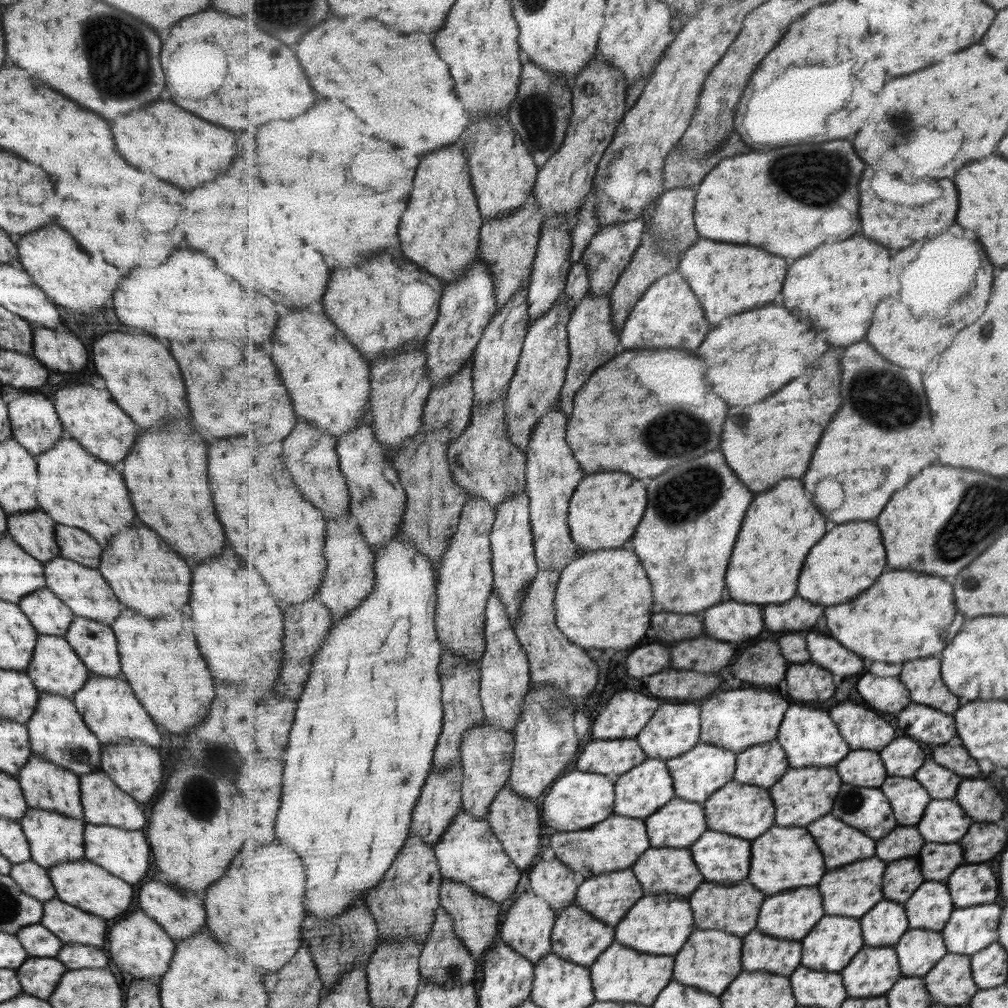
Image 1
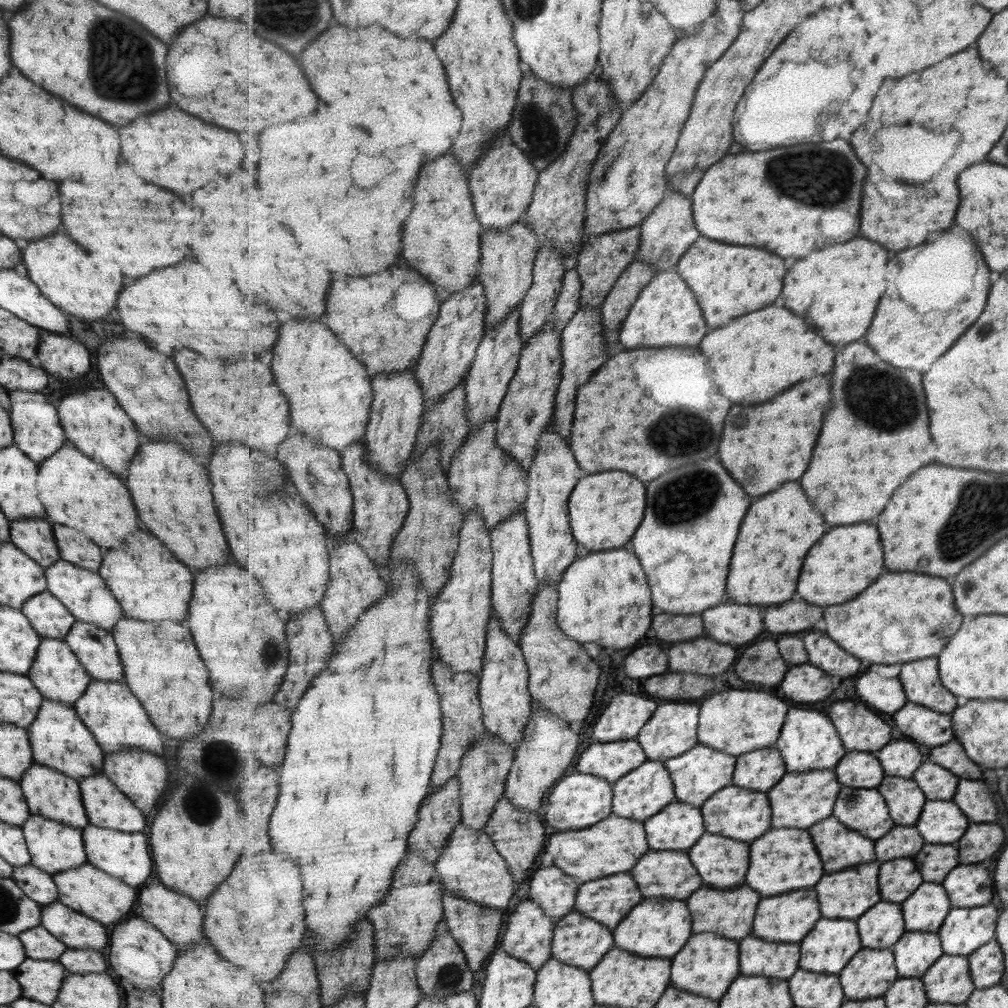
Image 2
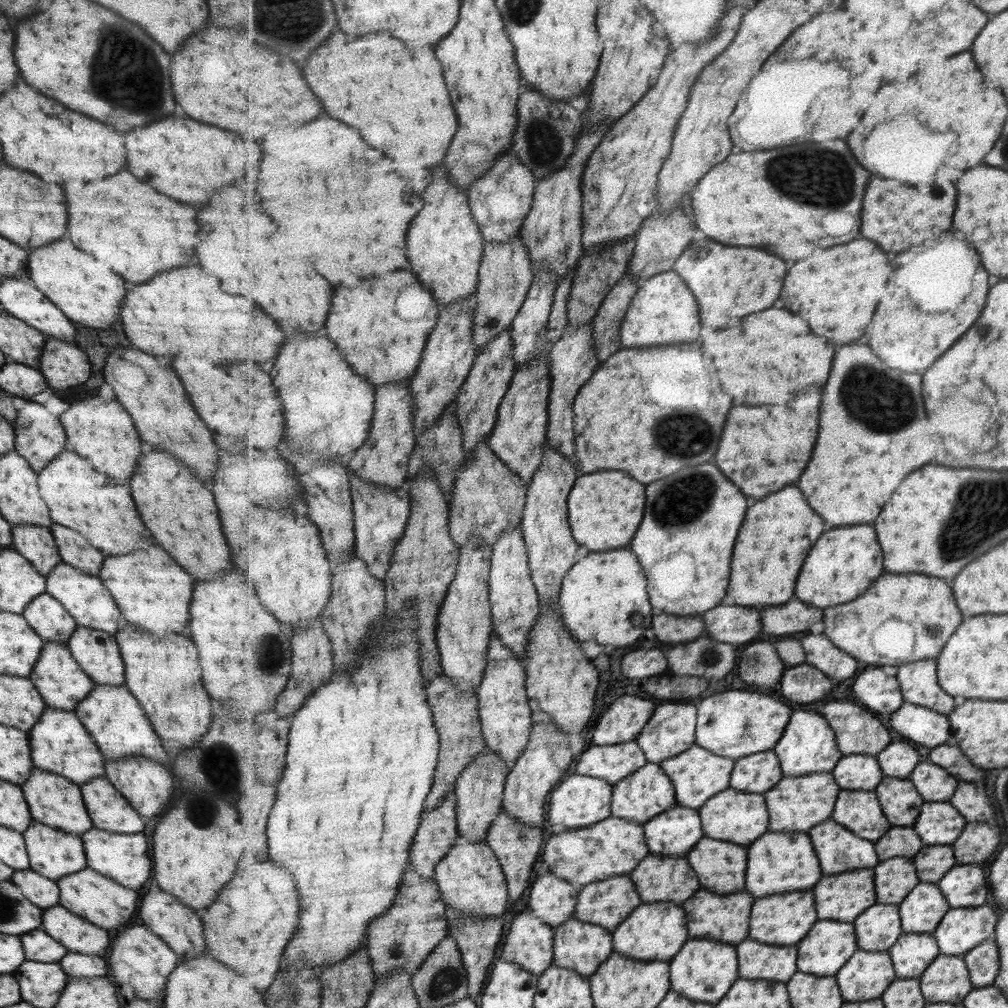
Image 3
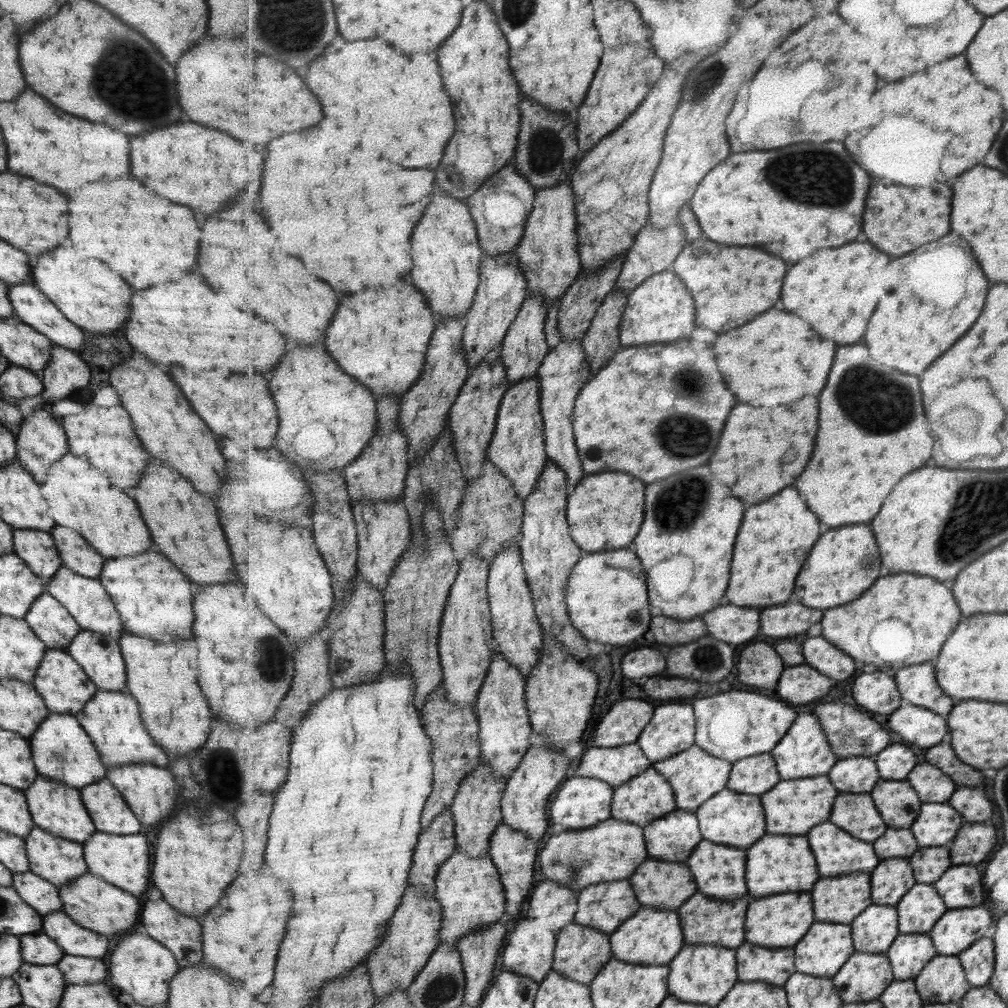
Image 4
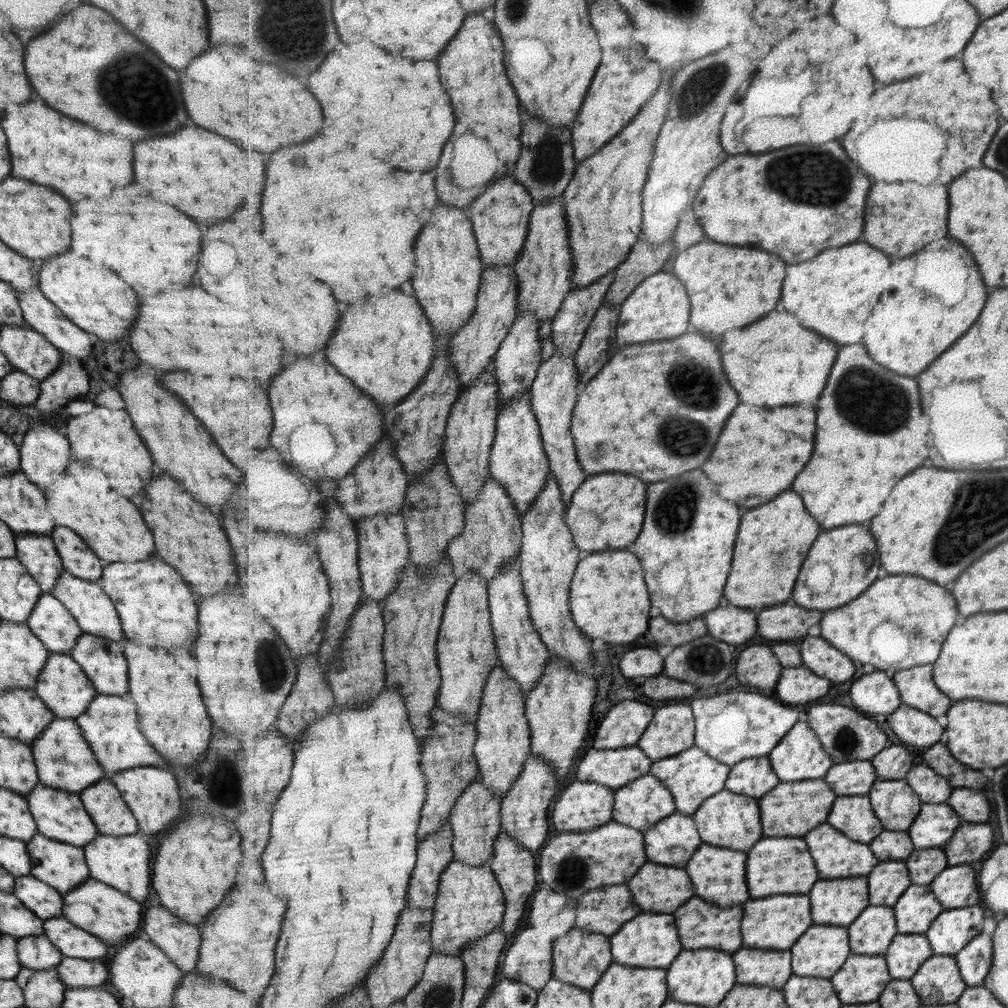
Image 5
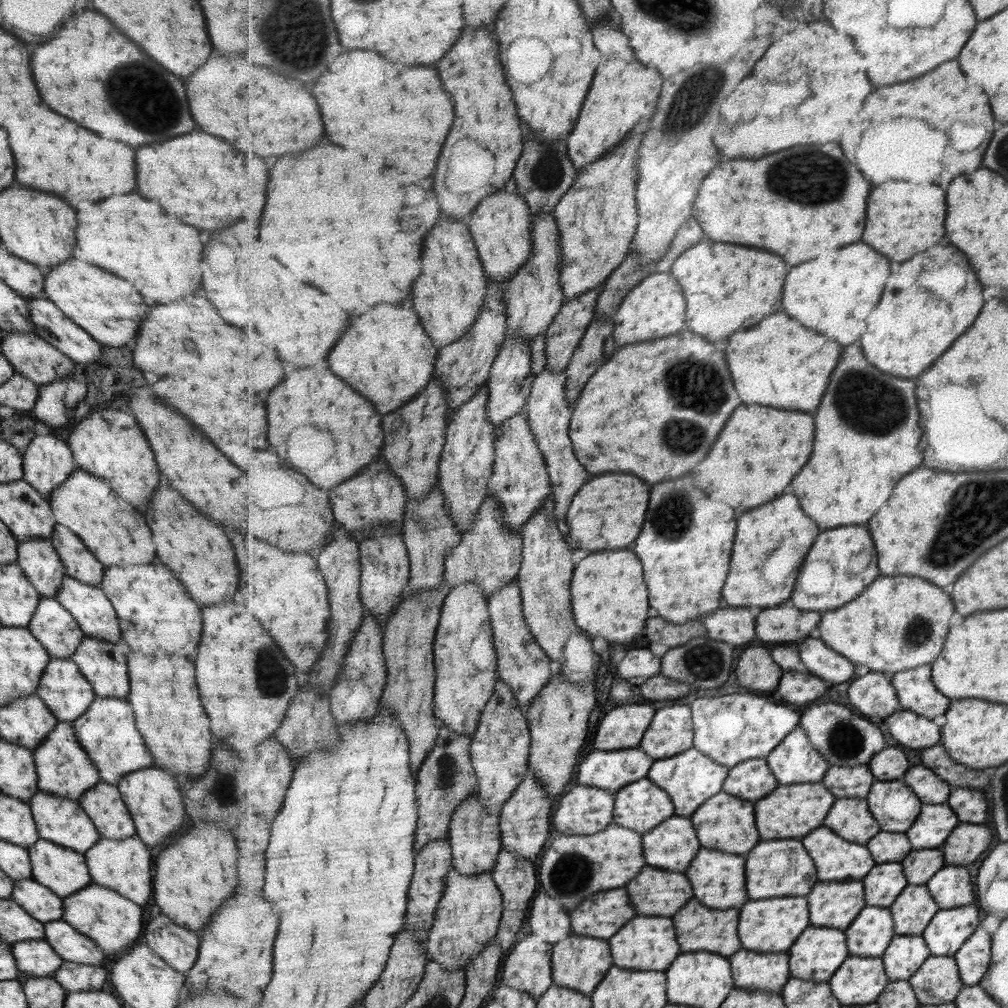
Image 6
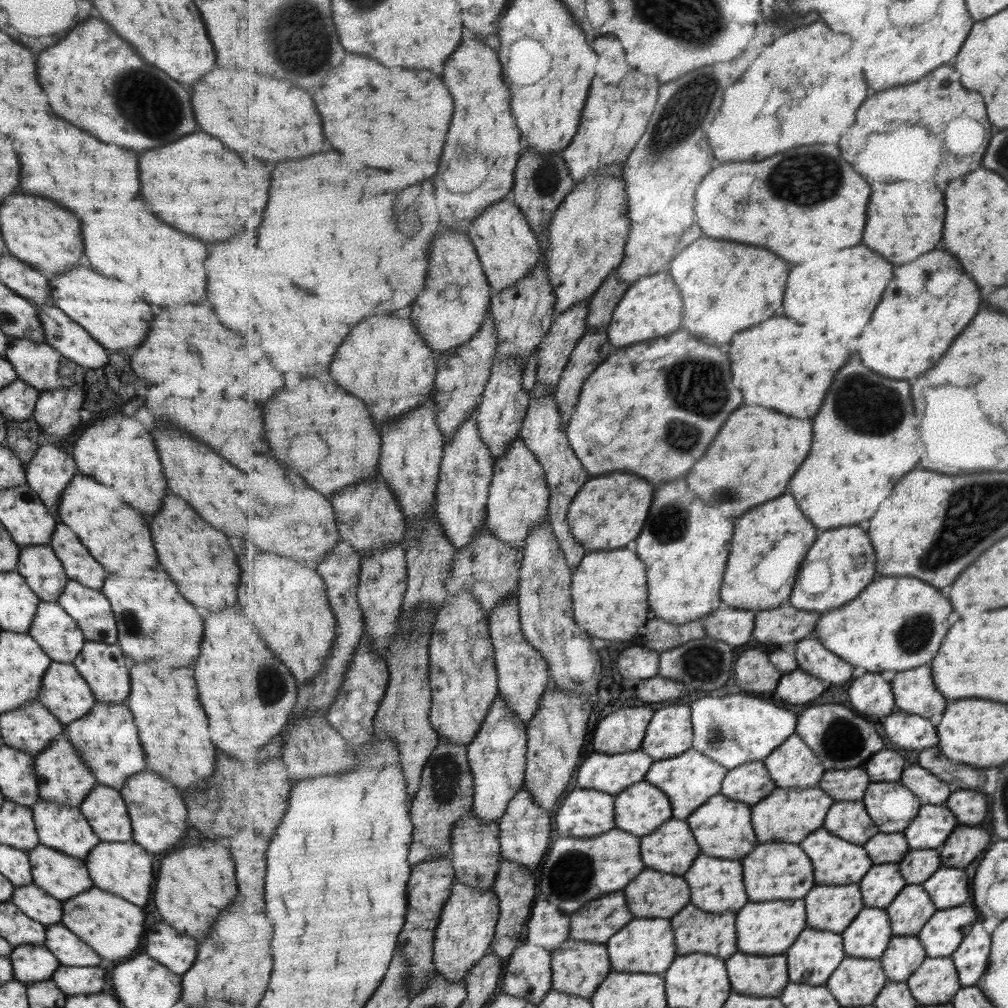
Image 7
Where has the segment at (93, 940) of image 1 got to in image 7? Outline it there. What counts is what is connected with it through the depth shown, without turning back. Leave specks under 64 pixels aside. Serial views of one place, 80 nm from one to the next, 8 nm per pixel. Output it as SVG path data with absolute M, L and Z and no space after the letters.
M61 924L45 930L45 948L57 958L61 966L97 966L99 958L77 936L67 932Z

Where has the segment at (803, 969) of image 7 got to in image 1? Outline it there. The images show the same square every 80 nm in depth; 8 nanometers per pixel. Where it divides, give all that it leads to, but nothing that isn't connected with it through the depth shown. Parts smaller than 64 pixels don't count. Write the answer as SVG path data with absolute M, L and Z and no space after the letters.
M825 916L815 932L802 940L802 965L815 969L819 972L839 972L851 962L851 959L858 954L867 944L865 943L862 920L853 919L847 916Z

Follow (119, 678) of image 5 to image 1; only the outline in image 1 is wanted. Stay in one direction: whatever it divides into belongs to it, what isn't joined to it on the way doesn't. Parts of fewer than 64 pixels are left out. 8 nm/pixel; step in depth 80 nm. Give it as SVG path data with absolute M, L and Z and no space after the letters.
M74 616L62 637L91 675L118 677L119 656L110 625Z

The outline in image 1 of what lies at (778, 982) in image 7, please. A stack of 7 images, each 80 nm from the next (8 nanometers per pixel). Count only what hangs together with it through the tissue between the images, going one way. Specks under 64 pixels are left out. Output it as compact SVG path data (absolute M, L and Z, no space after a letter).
M756 928L744 937L742 965L749 972L765 971L790 977L802 965L802 950L802 941L777 940Z

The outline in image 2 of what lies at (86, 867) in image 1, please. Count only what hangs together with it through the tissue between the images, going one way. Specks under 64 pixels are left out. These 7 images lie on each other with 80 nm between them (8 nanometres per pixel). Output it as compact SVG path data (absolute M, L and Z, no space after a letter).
M83 864L79 868L65 869L63 872L55 872L51 875L57 892L59 892L59 902L83 916L91 916L91 920L107 926L107 924L117 924L133 906L135 902L135 890L123 884L121 880L115 880L107 876L105 872L99 872L91 864Z

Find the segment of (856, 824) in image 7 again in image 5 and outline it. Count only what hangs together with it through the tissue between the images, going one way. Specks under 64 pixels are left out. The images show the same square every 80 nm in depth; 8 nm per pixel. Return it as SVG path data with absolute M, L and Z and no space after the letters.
M869 795L838 798L828 818L833 828L839 828L845 836L851 836L851 840L863 844L871 844L871 841L885 830L882 820L875 814Z

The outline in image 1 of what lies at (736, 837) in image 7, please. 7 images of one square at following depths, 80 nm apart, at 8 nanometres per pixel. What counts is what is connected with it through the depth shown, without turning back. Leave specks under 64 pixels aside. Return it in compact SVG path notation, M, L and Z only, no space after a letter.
M732 780L725 787L714 792L703 804L707 824L711 830L727 832L745 840L755 840L775 824L775 804L769 798L769 789L753 784L741 784Z

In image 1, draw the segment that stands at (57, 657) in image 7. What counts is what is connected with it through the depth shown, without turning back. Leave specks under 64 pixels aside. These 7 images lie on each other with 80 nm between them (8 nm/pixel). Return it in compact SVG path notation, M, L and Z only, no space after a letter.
M46 587L24 596L18 607L38 634L62 637L74 614Z

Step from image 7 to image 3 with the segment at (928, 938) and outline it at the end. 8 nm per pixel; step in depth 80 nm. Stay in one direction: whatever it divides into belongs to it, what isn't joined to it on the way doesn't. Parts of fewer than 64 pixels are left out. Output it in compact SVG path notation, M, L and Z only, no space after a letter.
M987 904L951 908L934 932L943 955L963 956L983 941L995 936L1000 917Z

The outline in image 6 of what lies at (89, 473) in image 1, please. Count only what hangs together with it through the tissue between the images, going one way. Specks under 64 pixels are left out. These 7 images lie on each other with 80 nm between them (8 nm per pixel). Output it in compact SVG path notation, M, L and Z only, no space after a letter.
M75 470L55 492L50 494L49 508L56 524L69 528L79 536L83 546L105 567L139 566L151 564L155 558L155 546L149 536L141 514L137 514L127 502L123 502L105 482L95 476Z

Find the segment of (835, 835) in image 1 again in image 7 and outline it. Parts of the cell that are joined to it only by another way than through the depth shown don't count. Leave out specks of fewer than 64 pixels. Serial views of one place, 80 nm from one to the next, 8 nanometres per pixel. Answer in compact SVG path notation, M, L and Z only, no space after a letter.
M824 826L819 828L819 832L813 832L807 840L803 840L801 848L811 856L813 864L815 864L815 882L817 884L853 884L853 882L860 884L874 867L874 861L871 860L864 845L853 844L839 836L833 836Z

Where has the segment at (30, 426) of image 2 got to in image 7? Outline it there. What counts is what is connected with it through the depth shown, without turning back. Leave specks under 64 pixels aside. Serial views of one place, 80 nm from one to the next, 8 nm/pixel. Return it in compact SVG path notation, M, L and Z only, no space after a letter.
M45 440L45 443L39 445L24 471L25 483L39 497L47 512L55 517L61 493L75 472L71 455Z

